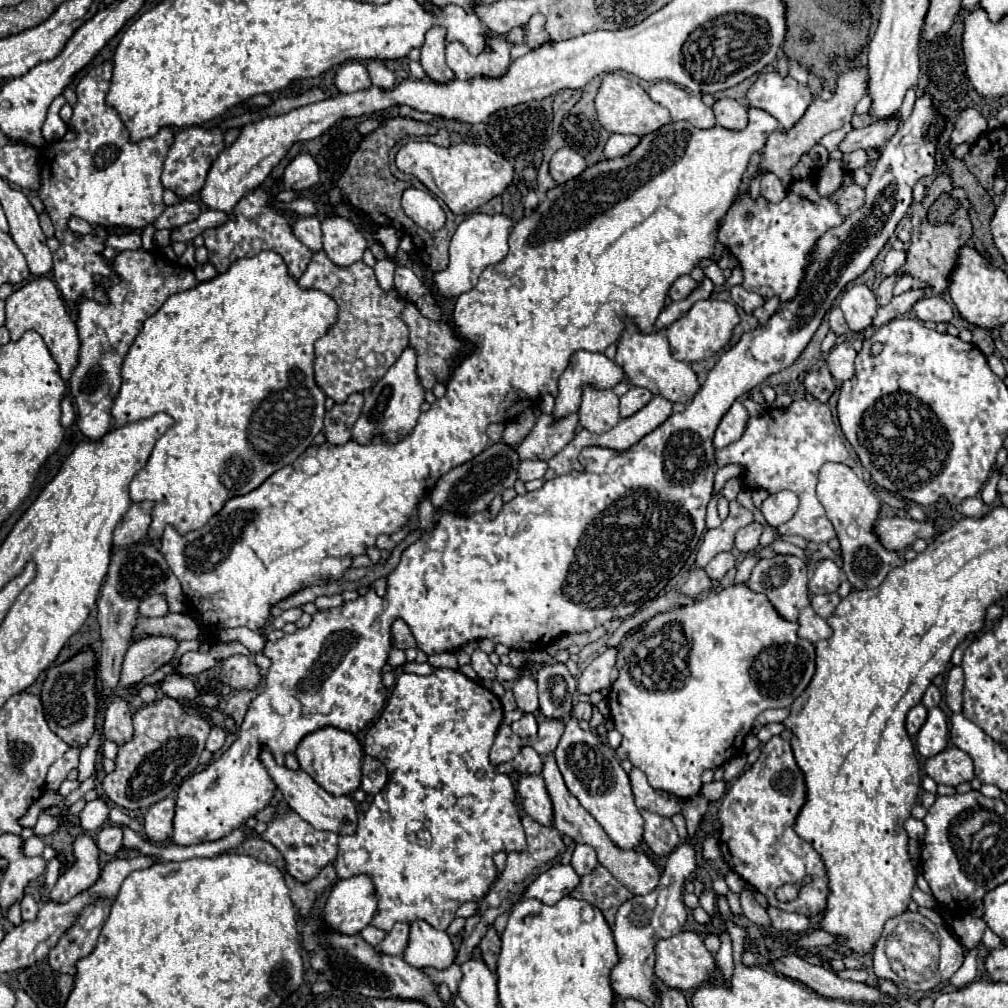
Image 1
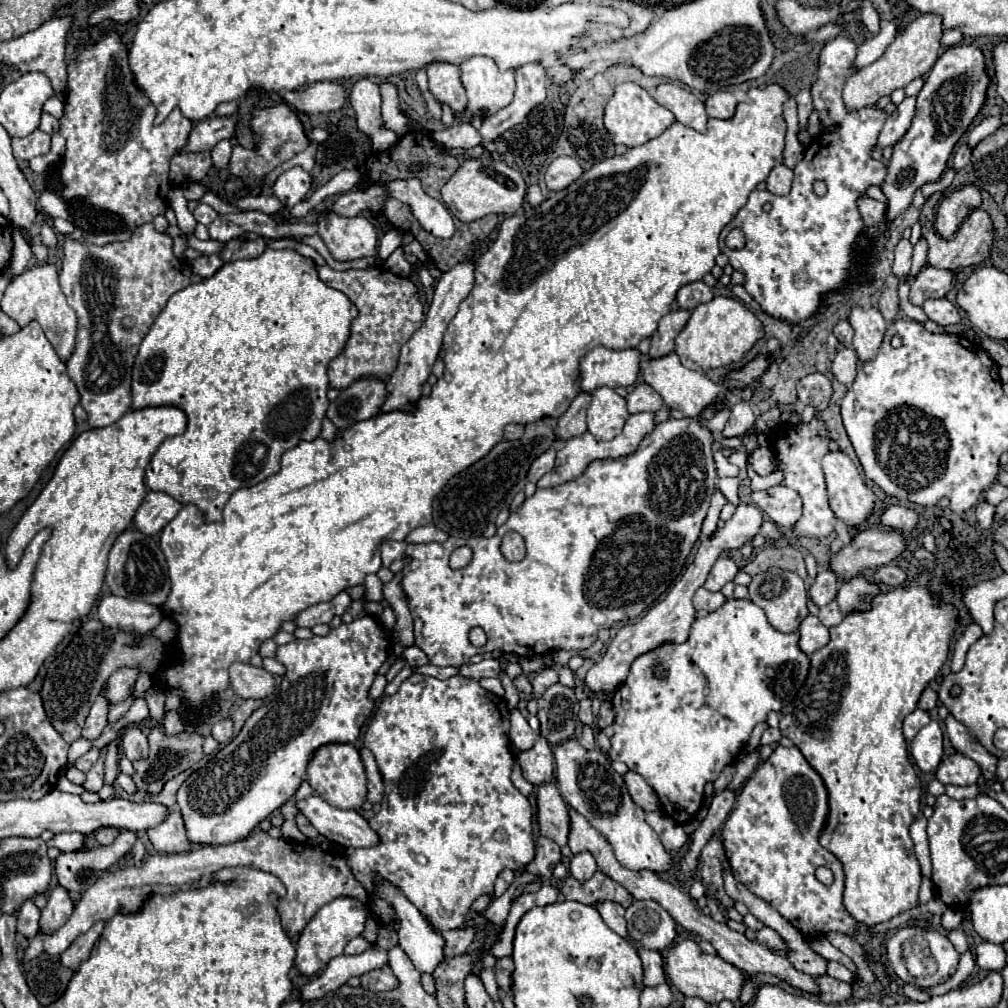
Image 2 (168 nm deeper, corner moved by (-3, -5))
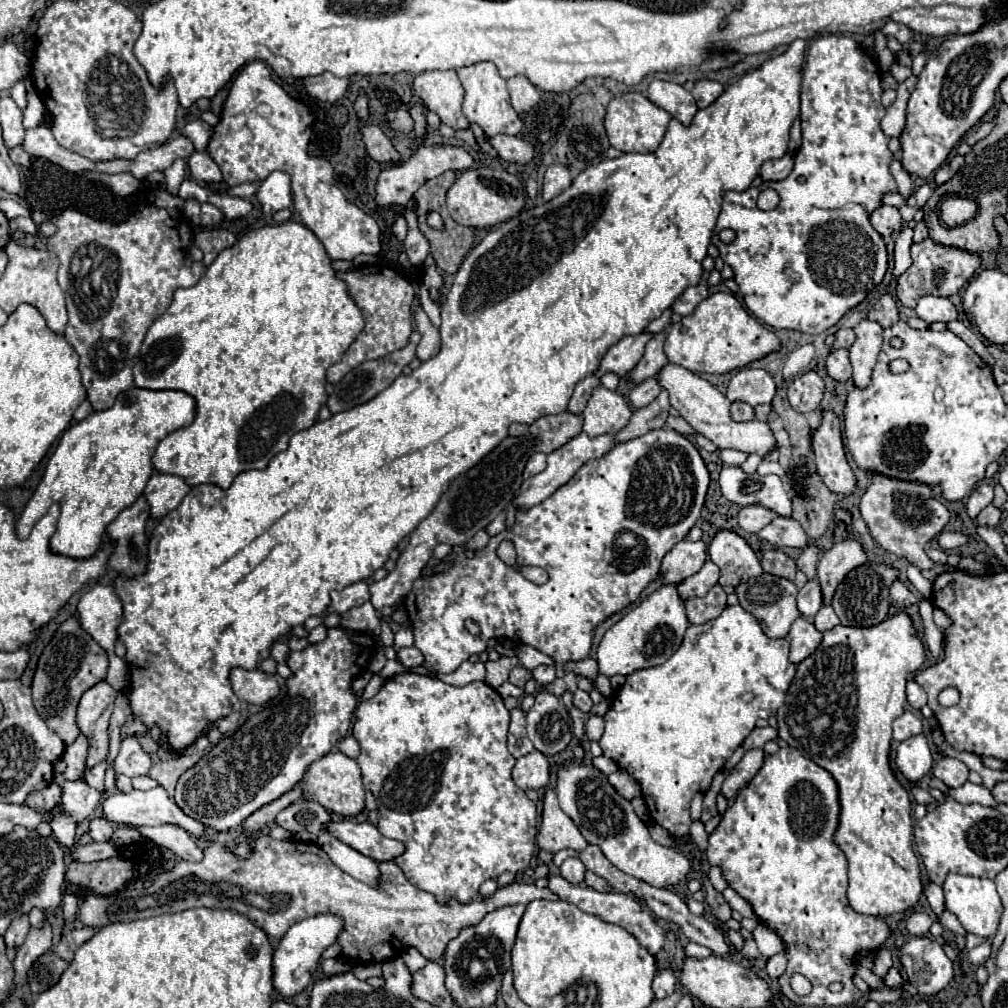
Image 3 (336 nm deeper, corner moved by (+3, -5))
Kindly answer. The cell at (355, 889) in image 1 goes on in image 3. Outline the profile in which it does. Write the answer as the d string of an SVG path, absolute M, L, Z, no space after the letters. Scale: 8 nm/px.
M320 913L320 915L308 917L300 923L292 925L288 929L288 933L282 937L282 941L274 953L274 979L272 979L274 987L284 997L298 995L312 981L312 975L318 969L318 961L320 961L322 953L332 943L336 943L342 929L344 929L344 919L340 915L332 915L332 913Z

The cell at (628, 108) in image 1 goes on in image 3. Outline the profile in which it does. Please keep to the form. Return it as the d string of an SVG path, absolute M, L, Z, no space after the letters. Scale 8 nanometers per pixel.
M632 91L632 93L618 95L618 97L614 97L614 99L608 103L604 127L606 127L606 133L608 133L610 145L612 145L614 149L624 151L624 153L634 153L634 151L638 151L638 153L648 153L648 151L652 151L652 149L656 149L656 145L662 141L670 119L672 119L670 113L666 113L666 111L660 109L660 107L656 107L656 105L654 105L652 101L648 101L642 93Z

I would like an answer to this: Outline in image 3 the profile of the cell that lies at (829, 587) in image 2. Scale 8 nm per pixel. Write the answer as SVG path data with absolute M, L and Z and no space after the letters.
M808 581L798 591L798 609L804 617L812 617L822 607L822 591L818 581Z

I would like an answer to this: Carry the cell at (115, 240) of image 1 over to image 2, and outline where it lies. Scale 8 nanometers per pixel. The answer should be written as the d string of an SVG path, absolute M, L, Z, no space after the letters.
M44 191L42 197L40 197L40 205L46 213L50 213L52 217L62 217L62 219L68 219L70 221L70 215L66 211L66 205L62 199L58 199L54 193L50 191Z

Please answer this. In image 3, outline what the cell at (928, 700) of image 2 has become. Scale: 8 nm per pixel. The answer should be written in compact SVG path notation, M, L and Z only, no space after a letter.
M912 679L906 685L906 695L908 695L908 703L912 705L912 709L922 709L926 705L924 689L916 681L912 681Z

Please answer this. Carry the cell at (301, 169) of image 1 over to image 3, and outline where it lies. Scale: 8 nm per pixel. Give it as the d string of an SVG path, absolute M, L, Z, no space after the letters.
M274 171L262 181L262 185L256 193L256 199L262 205L266 215L274 215L280 209L292 207L290 183L292 183L290 175L284 171Z

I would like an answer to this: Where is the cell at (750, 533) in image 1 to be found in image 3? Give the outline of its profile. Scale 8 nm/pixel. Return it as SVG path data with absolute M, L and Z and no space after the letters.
M776 517L774 521L770 521L760 533L760 539L776 545L776 547L796 547L802 549L808 545L808 537L802 531L800 523L794 521L792 517Z

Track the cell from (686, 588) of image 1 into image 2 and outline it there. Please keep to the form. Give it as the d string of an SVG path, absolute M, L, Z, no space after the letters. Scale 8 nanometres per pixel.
M704 587L696 591L694 595L694 609L700 611L700 613L710 613L710 611L716 611L724 605L724 595L718 591L718 593L712 593L712 591L706 591Z

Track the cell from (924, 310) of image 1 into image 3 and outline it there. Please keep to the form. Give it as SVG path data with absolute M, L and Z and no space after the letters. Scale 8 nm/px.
M934 295L920 297L918 305L916 305L916 313L926 323L934 323L934 321L948 323L948 321L958 319L956 307L946 297L934 297Z

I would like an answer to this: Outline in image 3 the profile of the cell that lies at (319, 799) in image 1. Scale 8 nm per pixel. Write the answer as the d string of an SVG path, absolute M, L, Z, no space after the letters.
M336 817L326 823L326 831L334 835L338 841L350 845L352 849L360 851L362 855L382 863L382 861L392 861L404 851L404 845L400 841L388 839L380 835L380 831L366 823L358 823L348 817Z

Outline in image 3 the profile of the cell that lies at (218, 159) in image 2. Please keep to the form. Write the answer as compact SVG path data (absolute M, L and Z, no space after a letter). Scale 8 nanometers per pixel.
M196 151L190 159L188 159L192 177L196 181L204 181L204 183L212 183L212 181L222 181L222 173L218 169L218 165L214 163L214 159L208 155L208 151Z

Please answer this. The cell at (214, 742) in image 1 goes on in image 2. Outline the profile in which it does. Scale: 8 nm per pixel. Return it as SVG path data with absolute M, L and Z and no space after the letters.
M222 719L212 727L212 735L218 743L228 743L232 739L232 721L230 719Z

